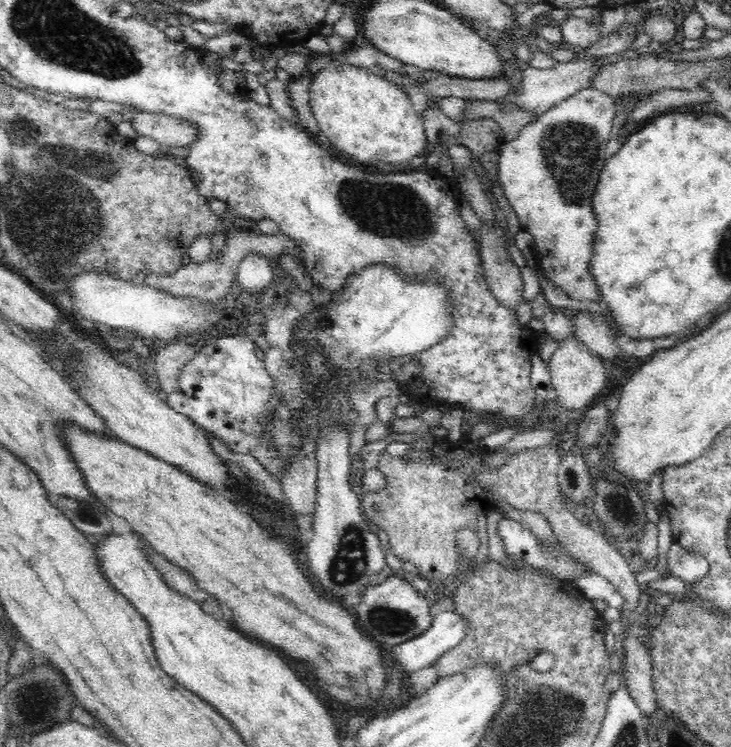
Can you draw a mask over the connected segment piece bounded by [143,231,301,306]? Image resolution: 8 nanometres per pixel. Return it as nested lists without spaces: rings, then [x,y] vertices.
[[[236,232],[226,236],[226,244],[222,250],[212,250],[208,260],[194,264],[191,260],[188,264],[180,266],[181,268],[171,276],[158,276],[150,273],[143,277],[143,284],[155,286],[163,290],[174,298],[187,298],[188,300],[199,300],[203,306],[214,304],[220,298],[227,298],[228,290],[234,278],[237,277],[240,261],[248,253],[258,253],[266,256],[282,256],[282,254],[291,254],[291,256],[300,256],[300,247],[296,241],[290,239],[288,235],[276,233],[274,235],[259,234],[257,232]]]

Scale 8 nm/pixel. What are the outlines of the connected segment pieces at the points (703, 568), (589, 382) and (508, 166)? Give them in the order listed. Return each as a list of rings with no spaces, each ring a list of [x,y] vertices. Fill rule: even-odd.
[[[682,546],[668,552],[667,570],[670,576],[681,578],[685,583],[698,582],[709,572],[709,562],[698,552],[685,551]]]
[[[574,334],[559,340],[558,348],[550,356],[547,366],[549,367],[551,384],[557,392],[561,406],[566,410],[587,411],[603,394],[607,367],[603,364],[602,359],[590,350],[578,349],[578,342],[579,340]]]
[[[594,87],[582,88],[578,92],[568,96],[566,100],[556,104],[543,112],[534,123],[528,124],[524,129],[521,129],[521,134],[514,141],[503,142],[499,146],[498,156],[498,183],[501,191],[504,194],[503,198],[506,198],[506,202],[510,204],[511,208],[516,212],[516,216],[520,223],[522,230],[526,230],[532,237],[534,237],[534,244],[536,250],[538,250],[540,259],[540,268],[544,272],[544,275],[550,279],[560,290],[563,290],[570,298],[574,300],[594,300],[598,301],[601,299],[594,277],[590,273],[590,261],[593,249],[593,238],[595,235],[595,228],[598,226],[598,221],[595,219],[592,210],[592,194],[594,194],[594,188],[598,184],[600,172],[604,168],[606,161],[612,156],[606,150],[608,141],[611,139],[610,134],[613,128],[613,118],[616,116],[616,103],[614,99],[605,92],[595,89]]]

